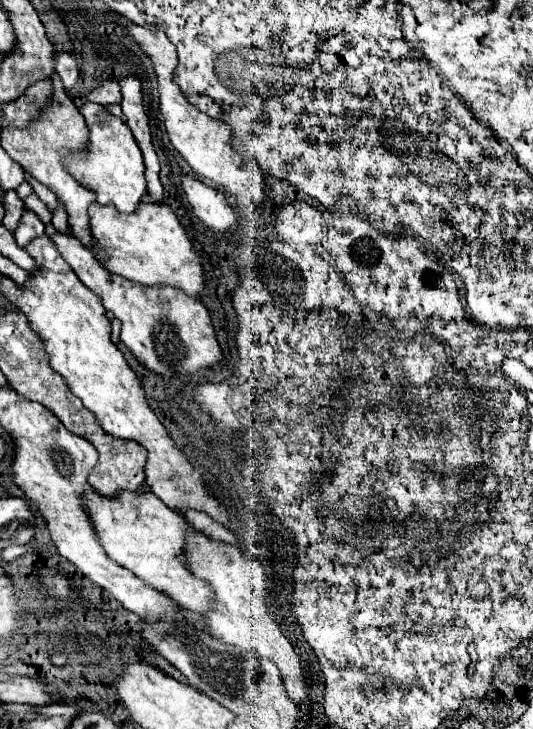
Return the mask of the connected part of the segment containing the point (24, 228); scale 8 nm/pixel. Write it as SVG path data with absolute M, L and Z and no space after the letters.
M24 209L20 221L18 221L18 227L14 229L14 239L20 247L24 247L26 243L30 243L34 237L38 235L44 235L44 223L40 221L40 217L30 211L30 209Z

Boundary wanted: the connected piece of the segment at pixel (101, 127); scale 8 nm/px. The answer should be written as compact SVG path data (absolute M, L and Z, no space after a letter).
M84 103L80 113L88 127L88 145L82 151L72 151L64 165L72 177L76 177L84 187L96 193L96 201L100 205L116 205L122 213L136 211L140 199L146 195L146 179L144 179L144 161L142 153L122 119L110 115L98 103Z

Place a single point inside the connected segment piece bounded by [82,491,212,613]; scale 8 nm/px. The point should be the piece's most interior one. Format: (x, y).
(137, 530)

